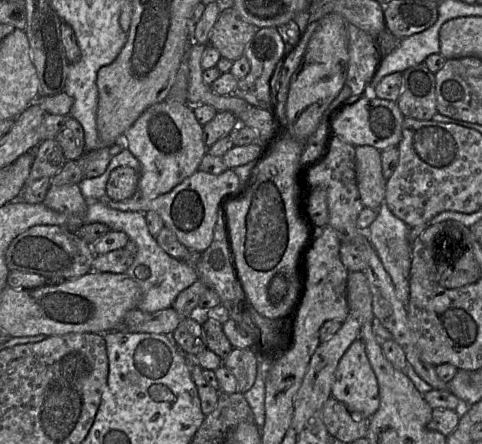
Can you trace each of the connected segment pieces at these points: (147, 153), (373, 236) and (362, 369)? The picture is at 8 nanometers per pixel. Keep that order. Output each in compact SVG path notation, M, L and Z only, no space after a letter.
M163 101L147 108L124 133L127 148L141 163L138 194L155 198L196 172L208 149L202 132L203 126L196 120L190 104Z
M383 202L378 208L377 217L367 229L367 237L374 247L385 271L390 276L398 299L406 306L408 312L409 303L409 254L411 244L409 242L410 227L396 217Z
M356 339L340 359L331 394L363 418L370 419L378 410L378 381L361 339Z

